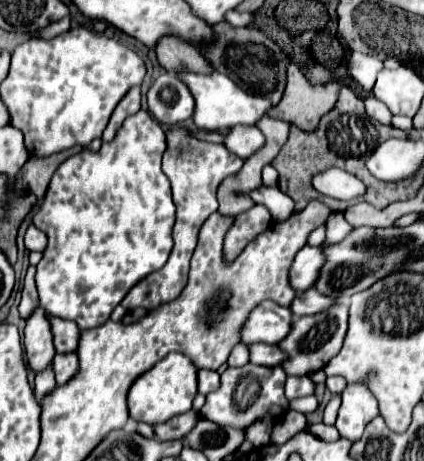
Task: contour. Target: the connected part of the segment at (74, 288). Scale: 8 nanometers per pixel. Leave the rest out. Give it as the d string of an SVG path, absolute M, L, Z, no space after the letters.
M140 110L126 118L116 138L104 142L98 152L82 150L58 166L40 212L32 216L34 226L48 234L48 246L36 266L40 306L46 312L62 320L74 320L80 330L96 328L110 318L112 310L136 282L166 264L174 246L172 226L176 220L176 206L172 202L170 182L160 166L164 150L166 138L162 126L150 112Z

